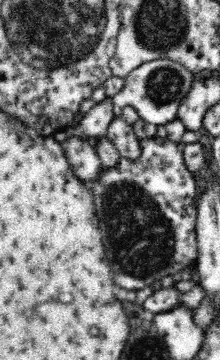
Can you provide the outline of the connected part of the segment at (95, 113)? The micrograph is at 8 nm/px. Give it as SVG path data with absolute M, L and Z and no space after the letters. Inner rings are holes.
M107 97L83 114L83 118L77 123L76 127L64 128L52 136L63 145L63 148L65 148L65 141L70 136L80 136L84 139L93 137L98 141L98 139L105 137L108 126L114 118L112 98Z

